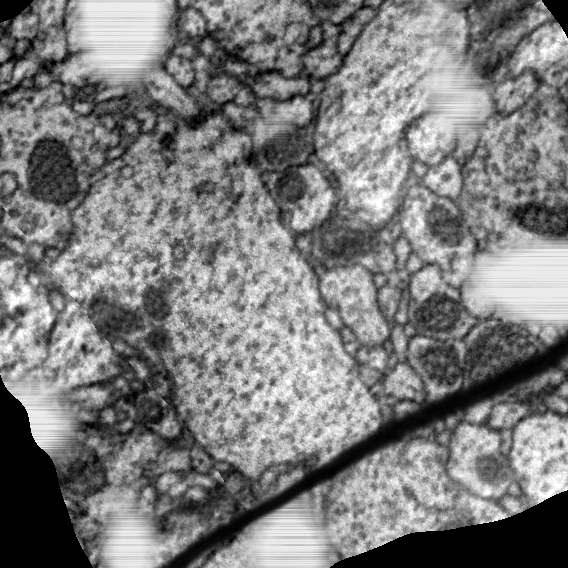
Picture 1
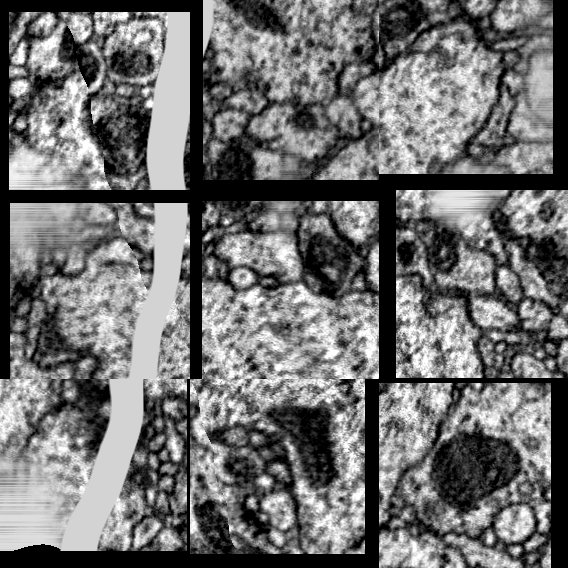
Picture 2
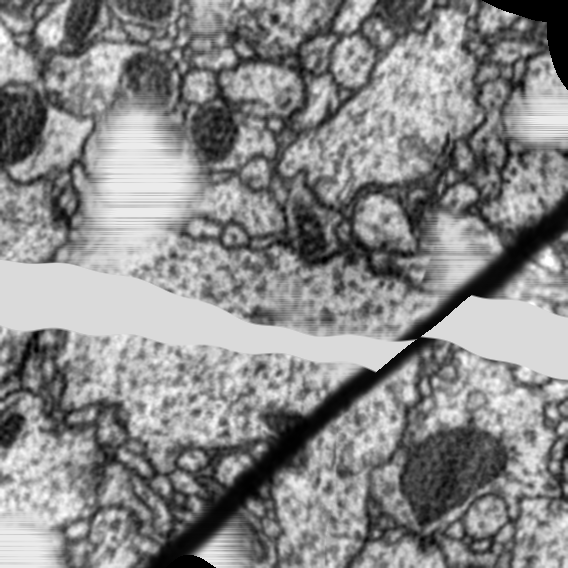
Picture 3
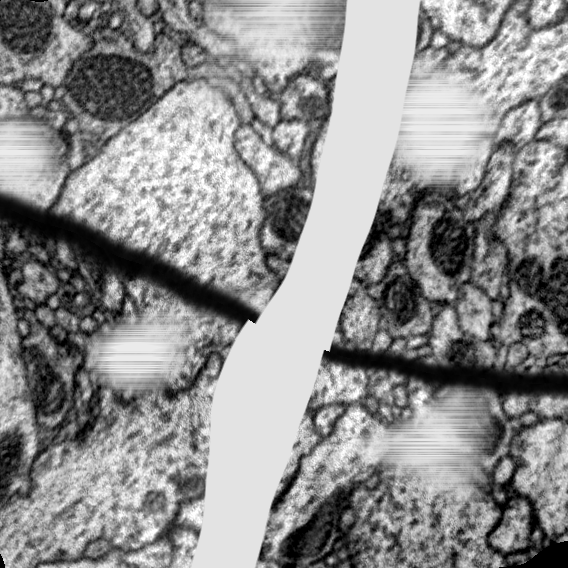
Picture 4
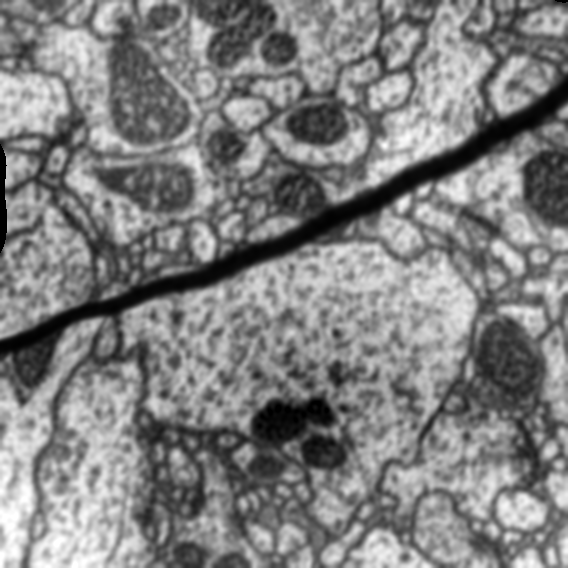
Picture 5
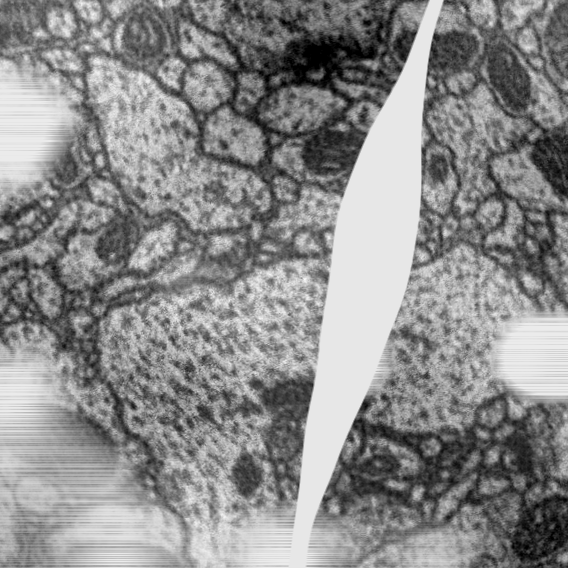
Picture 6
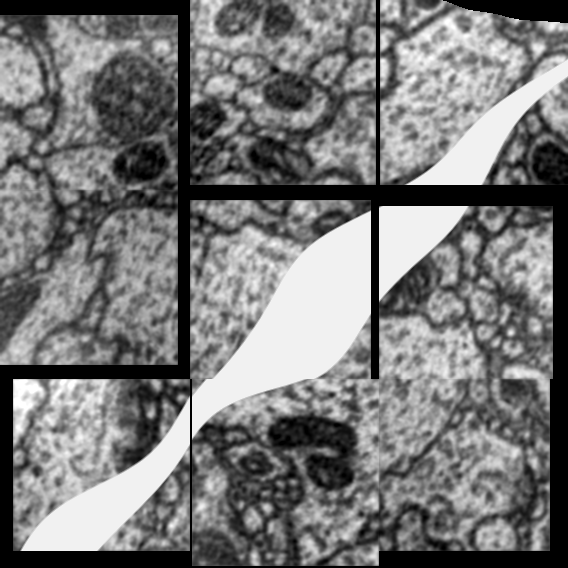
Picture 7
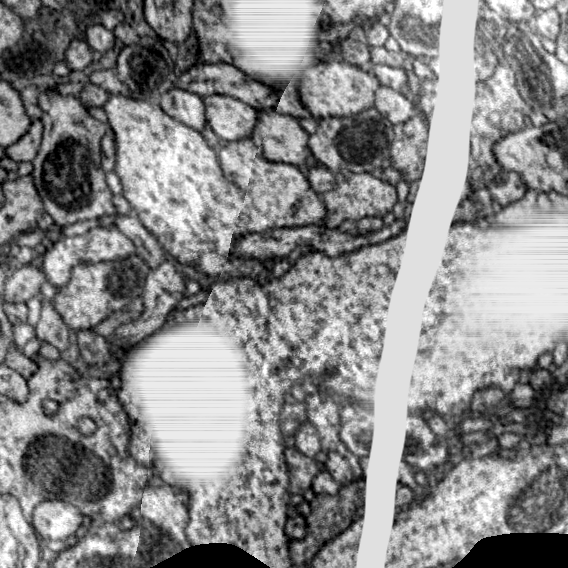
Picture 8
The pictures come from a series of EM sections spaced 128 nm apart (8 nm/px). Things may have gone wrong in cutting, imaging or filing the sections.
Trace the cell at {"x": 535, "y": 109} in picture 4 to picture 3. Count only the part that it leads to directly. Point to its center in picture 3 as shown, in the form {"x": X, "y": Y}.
{"x": 312, "y": 57}

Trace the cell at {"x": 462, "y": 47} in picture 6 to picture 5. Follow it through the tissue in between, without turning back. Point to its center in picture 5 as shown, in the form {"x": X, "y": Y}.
{"x": 161, "y": 6}

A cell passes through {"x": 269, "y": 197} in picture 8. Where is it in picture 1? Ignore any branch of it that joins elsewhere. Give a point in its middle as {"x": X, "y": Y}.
{"x": 405, "y": 62}

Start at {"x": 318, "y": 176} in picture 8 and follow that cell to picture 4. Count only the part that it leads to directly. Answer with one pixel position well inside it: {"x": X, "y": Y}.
{"x": 382, "y": 341}

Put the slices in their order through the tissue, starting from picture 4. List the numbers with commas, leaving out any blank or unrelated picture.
4, 5, 7, 1, 2, 3, 6, 8

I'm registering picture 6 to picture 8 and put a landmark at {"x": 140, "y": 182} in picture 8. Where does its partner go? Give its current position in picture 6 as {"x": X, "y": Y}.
{"x": 127, "y": 157}

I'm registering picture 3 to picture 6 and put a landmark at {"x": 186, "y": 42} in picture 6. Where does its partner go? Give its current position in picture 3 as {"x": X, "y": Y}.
{"x": 362, "y": 17}

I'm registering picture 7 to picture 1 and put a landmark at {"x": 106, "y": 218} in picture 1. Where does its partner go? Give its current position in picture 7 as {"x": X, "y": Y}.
{"x": 393, "y": 440}

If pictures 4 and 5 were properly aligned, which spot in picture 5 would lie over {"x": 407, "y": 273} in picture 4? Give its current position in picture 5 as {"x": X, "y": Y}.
{"x": 319, "y": 174}

